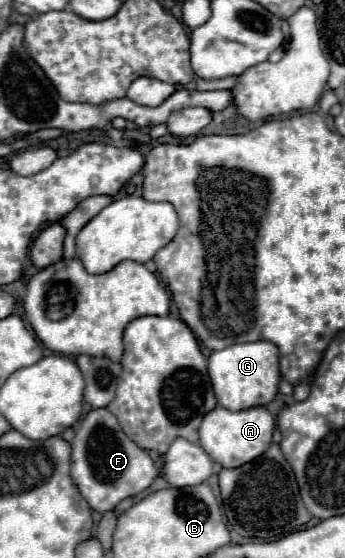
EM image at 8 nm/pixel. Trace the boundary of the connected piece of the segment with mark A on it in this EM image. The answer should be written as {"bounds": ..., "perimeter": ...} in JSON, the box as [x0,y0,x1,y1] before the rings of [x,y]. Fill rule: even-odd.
{"bounds":[199,407,275,469],"perimeter":[[[215,407],[215,411],[209,411],[203,417],[203,423],[199,427],[199,445],[221,467],[235,469],[243,463],[249,463],[251,459],[257,459],[269,449],[273,427],[275,419],[265,407],[251,407],[243,411],[227,411],[225,407]]]}

